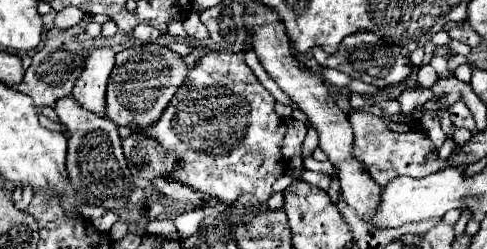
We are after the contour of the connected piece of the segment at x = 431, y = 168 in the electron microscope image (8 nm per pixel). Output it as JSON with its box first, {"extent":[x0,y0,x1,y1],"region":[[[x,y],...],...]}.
{"extent":[349,112,449,186],"region":[[[355,112],[349,114],[349,122],[353,124],[355,132],[355,142],[353,142],[353,152],[357,152],[359,160],[369,168],[369,174],[377,180],[379,186],[385,186],[389,180],[397,176],[411,176],[411,178],[423,178],[429,176],[445,166],[449,162],[439,160],[437,156],[431,156],[431,150],[435,150],[433,142],[419,130],[413,132],[393,132],[385,126],[385,122],[369,112]]]}

